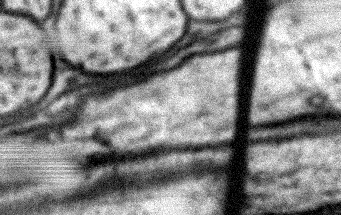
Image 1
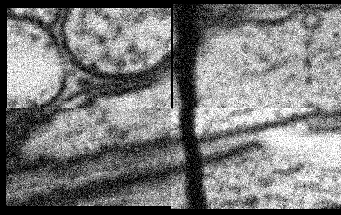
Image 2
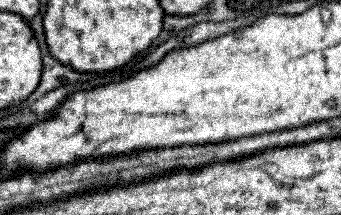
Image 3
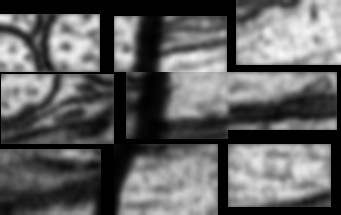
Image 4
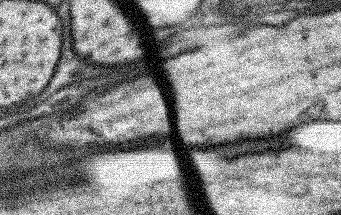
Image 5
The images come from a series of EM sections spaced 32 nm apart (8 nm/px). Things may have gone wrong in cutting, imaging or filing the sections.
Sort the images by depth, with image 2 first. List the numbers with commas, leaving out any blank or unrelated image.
2, 3, 1, 5, 4

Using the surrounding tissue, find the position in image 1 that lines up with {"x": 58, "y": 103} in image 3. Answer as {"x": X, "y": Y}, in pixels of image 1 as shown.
{"x": 71, "y": 105}

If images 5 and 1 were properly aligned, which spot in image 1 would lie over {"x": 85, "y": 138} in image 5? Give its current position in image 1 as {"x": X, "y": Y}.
{"x": 89, "y": 148}

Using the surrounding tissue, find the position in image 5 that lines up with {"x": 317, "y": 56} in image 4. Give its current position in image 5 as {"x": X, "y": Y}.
{"x": 304, "y": 72}

